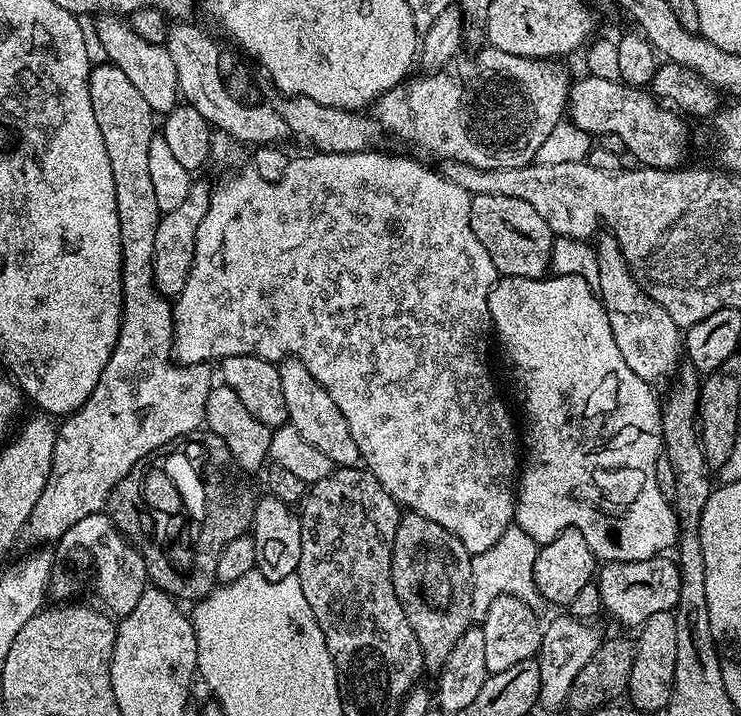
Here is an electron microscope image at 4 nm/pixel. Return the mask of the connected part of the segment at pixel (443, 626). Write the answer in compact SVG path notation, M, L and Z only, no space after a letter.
M405 511L398 522L398 530L394 534L394 546L392 547L392 581L394 582L394 594L398 594L398 602L406 614L406 622L410 622L410 630L414 630L414 638L418 638L418 646L422 650L424 667L430 673L439 673L447 659L450 658L451 651L458 644L466 630L474 624L474 613L472 611L472 557L473 553L466 550L466 546L450 530L438 526L438 522L430 522L422 514Z

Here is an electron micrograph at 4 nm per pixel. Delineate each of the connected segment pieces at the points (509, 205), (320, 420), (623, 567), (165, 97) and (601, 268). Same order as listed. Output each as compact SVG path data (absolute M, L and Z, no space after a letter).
M475 194L470 202L470 226L474 230L474 238L478 238L482 246L486 246L486 254L490 254L490 262L494 262L501 277L517 276L538 280L549 275L552 267L554 234L550 226L546 226L542 214L538 214L538 210L530 206L530 202L506 194Z
M295 358L282 360L279 361L278 367L282 398L288 411L288 423L294 426L294 430L298 430L298 434L302 434L302 438L306 438L306 442L310 442L310 446L322 450L322 454L326 454L326 458L330 458L333 466L357 467L361 463L360 447L354 442L354 434L350 434L350 426L346 422L342 410L338 410L338 406L334 406L334 398L330 398L330 394L326 394L326 390L314 378L314 374L310 374L310 370L306 370L306 366L301 360Z
M654 554L650 559L638 562L614 560L605 563L599 569L598 585L603 611L609 612L618 623L636 630L654 614L672 612L679 604L682 590L680 565L676 563L675 559L668 557L667 560L660 554Z
M104 14L96 20L98 38L102 38L102 46L106 46L107 63L118 66L126 78L146 98L153 114L167 114L176 109L182 97L178 86L178 74L174 70L174 62L170 59L164 44L146 42L146 38L138 38L129 26L127 19L116 14Z
M601 235L594 247L598 262L598 295L606 310L606 318L610 318L610 330L614 330L614 342L618 342L622 359L626 366L630 366L630 370L634 370L634 374L638 374L638 378L647 384L659 385L659 380L675 374L680 360L682 364L682 329L662 306L658 306L658 302L654 302L654 298L644 292L636 275L630 270L615 236Z

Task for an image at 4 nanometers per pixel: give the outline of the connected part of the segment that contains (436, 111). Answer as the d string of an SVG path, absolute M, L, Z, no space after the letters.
M484 46L469 60L464 59L457 59L454 66L420 74L424 76L413 75L407 82L395 84L389 92L384 92L374 104L376 123L385 133L393 132L398 139L424 152L433 152L438 159L447 162L469 164L482 170L517 168L533 163L542 142L546 142L554 126L566 116L570 79L567 70L560 65L563 63L556 58L535 60L529 56L506 54L506 50L491 46Z

